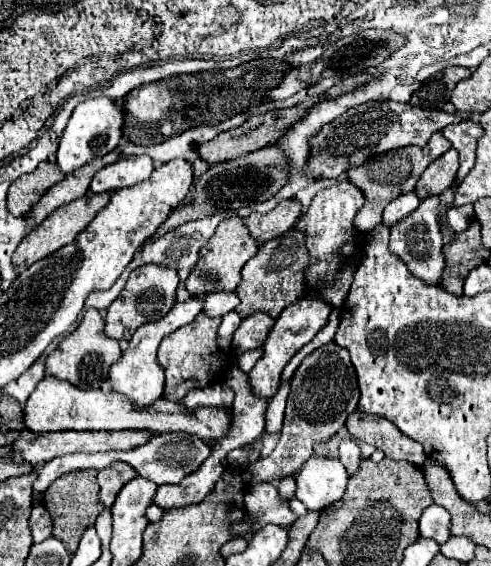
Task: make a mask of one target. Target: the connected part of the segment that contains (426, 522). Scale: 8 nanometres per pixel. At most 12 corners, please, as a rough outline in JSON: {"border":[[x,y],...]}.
{"border":[[427,507],[419,521],[421,537],[443,545],[451,537],[451,515]]}

